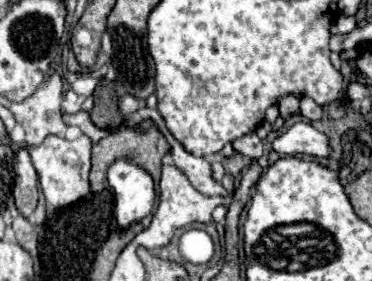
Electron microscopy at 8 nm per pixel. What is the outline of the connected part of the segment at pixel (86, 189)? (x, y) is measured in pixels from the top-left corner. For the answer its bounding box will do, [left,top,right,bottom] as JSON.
[16,135,92,209]

